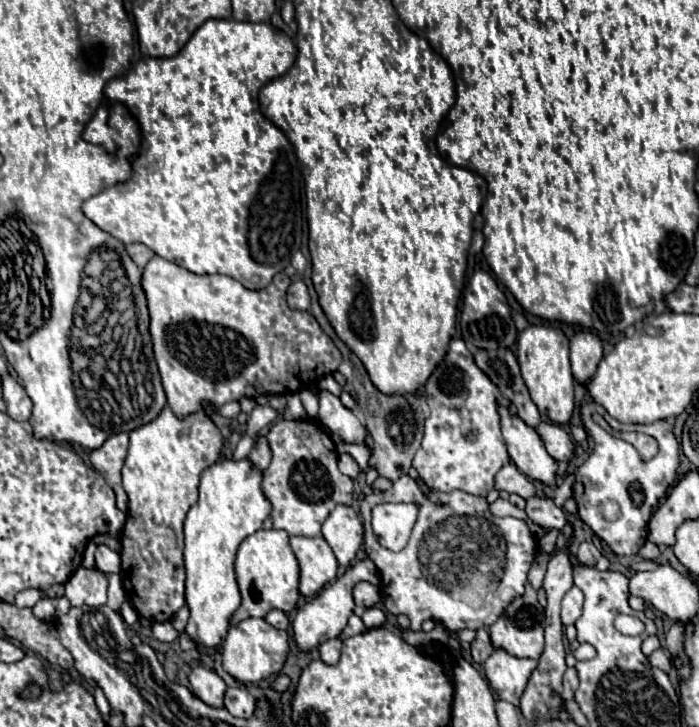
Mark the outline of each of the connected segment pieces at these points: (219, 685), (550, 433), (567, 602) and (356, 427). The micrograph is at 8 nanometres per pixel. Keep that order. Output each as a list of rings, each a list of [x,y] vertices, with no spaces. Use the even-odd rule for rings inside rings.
[[[195,667],[189,675],[189,683],[191,683],[193,693],[203,703],[207,703],[211,707],[223,707],[223,697],[225,697],[227,685],[215,671],[209,671],[205,667]]]
[[[541,423],[537,427],[537,433],[541,435],[547,453],[555,459],[555,461],[569,461],[575,455],[575,443],[571,441],[571,437],[567,435],[567,431],[555,423]]]
[[[571,587],[567,595],[563,597],[563,607],[561,607],[561,621],[563,625],[573,625],[581,617],[583,608],[583,591],[579,587]]]
[[[321,391],[319,395],[319,419],[321,423],[345,443],[369,445],[369,431],[367,427],[347,409],[341,405],[339,397],[331,395],[329,391]]]

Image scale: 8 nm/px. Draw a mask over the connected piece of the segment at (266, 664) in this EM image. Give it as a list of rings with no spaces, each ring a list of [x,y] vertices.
[[[249,617],[249,619],[229,627],[229,633],[221,645],[223,669],[241,683],[257,683],[257,681],[277,675],[285,665],[289,651],[291,651],[291,647],[289,647],[287,631],[275,629],[265,619]]]

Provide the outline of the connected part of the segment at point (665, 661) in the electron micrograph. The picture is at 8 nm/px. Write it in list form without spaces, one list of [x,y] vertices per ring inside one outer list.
[[[661,649],[653,651],[647,659],[649,659],[649,663],[651,663],[653,667],[659,667],[659,669],[663,669],[663,671],[669,671],[669,669],[671,669],[671,661],[669,661],[669,657],[667,657]]]

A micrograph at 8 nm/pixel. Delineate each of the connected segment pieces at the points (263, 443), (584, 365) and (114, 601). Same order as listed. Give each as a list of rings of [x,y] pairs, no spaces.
[[[259,435],[257,441],[253,443],[253,449],[249,453],[249,461],[259,471],[265,471],[269,467],[269,463],[271,463],[271,449],[269,449],[269,443],[267,443],[265,435]]]
[[[581,331],[571,339],[571,369],[579,385],[587,385],[603,357],[603,343],[591,331]]]
[[[111,573],[111,575],[107,575],[107,579],[109,581],[107,605],[113,611],[117,611],[127,598],[121,576],[117,573]]]

